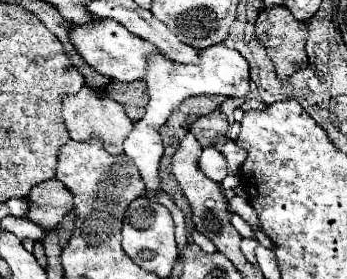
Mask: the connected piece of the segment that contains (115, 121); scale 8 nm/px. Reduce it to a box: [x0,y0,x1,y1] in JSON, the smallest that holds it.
[63,85,133,155]

